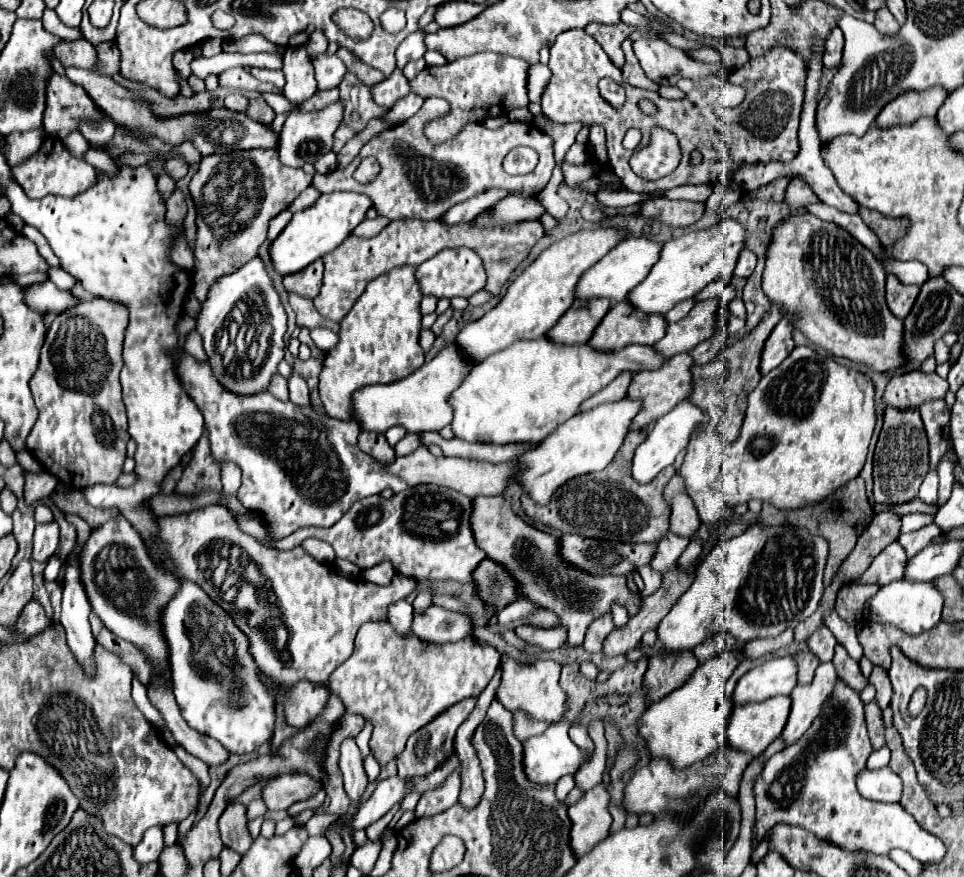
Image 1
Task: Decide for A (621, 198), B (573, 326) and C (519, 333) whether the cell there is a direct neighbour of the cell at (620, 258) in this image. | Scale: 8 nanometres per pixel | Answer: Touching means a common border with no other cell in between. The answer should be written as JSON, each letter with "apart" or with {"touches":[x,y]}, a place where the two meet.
{"A":"apart","B":{"touches":[595,298]},"C":{"touches":[592,265]}}

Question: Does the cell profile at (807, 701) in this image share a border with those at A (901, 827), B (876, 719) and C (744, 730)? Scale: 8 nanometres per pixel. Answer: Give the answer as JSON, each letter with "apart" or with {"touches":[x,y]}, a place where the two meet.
{"A":{"touches":[815,717]},"B":"apart","C":{"touches":[788,715]}}

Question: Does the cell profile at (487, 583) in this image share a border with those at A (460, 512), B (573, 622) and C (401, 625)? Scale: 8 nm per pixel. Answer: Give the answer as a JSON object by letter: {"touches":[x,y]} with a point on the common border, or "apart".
{"A":{"touches":[476,566]},"B":{"touches":[508,571]},"C":"apart"}

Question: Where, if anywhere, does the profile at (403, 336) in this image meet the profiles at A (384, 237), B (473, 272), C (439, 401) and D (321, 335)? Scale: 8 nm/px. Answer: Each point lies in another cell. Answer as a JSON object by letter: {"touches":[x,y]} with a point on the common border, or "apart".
{"A":{"touches":[373,279]},"B":{"touches":[418,282]},"C":{"touches":[378,383]},"D":{"touches":[335,345]}}

